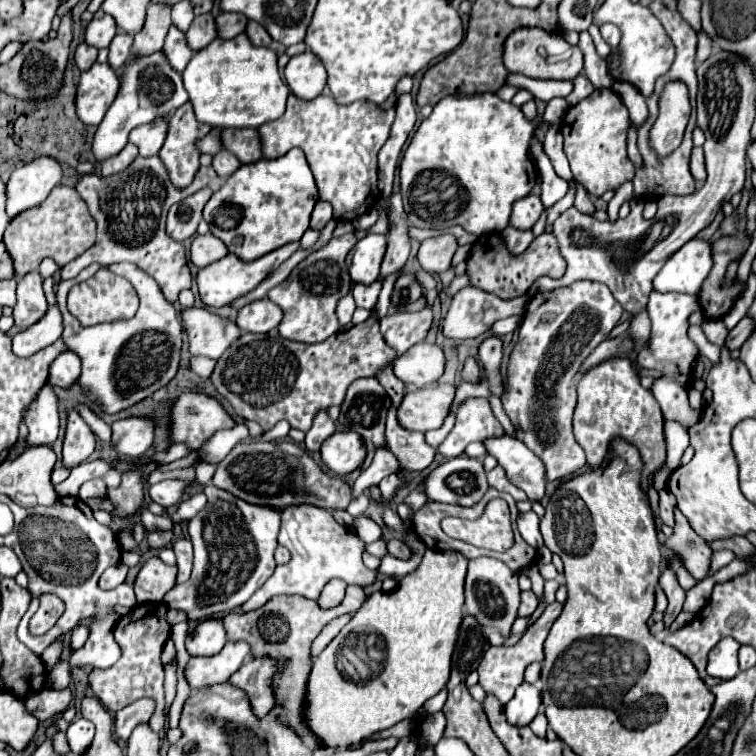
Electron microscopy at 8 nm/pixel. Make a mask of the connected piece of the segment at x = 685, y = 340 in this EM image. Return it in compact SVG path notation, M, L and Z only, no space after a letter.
M653 291L647 301L647 313L651 319L651 337L649 337L647 345L641 345L637 349L637 357L635 357L637 365L641 365L645 369L657 369L661 373L661 377L653 379L651 393L657 399L657 403L663 411L663 417L675 419L683 427L691 427L699 421L699 411L693 411L687 401L689 383L693 379L691 369L693 369L693 363L699 353L697 345L687 337L687 329L689 329L689 315L693 311L697 311L697 307L701 307L701 305L699 305L699 299L693 295Z

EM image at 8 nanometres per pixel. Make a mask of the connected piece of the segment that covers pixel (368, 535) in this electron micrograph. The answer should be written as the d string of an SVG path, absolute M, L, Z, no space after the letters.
M363 515L355 517L352 528L356 535L366 544L378 540L382 535L381 527Z

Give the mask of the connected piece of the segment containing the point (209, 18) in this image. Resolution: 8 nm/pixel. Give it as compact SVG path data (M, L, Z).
M211 13L197 15L187 31L187 43L193 51L207 47L215 37L217 37L217 25L215 25L215 17Z

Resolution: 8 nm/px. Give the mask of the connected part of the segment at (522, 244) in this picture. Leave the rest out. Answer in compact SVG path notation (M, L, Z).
M509 225L509 227L503 229L503 241L505 241L509 253L519 255L519 253L523 253L523 251L527 249L527 245L533 241L533 233L531 233L531 231L511 229L511 225Z

